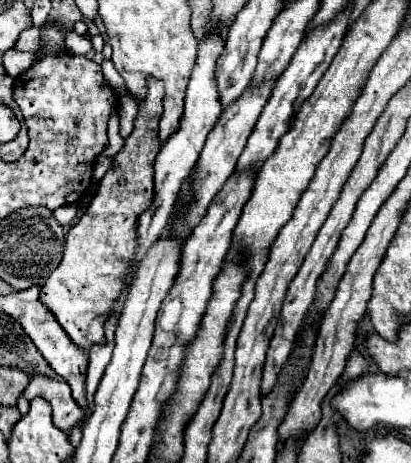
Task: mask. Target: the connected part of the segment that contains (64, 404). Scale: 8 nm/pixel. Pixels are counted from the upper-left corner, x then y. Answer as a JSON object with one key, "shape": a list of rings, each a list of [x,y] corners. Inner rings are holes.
{"shape":[[[32,377],[30,385],[24,391],[24,397],[28,401],[36,397],[46,399],[54,411],[54,425],[64,433],[70,433],[84,419],[84,411],[78,407],[76,401],[72,401],[70,387],[64,381],[48,377]]]}

